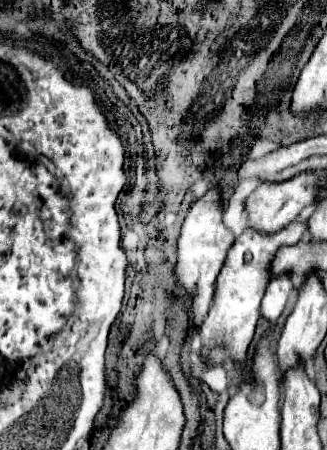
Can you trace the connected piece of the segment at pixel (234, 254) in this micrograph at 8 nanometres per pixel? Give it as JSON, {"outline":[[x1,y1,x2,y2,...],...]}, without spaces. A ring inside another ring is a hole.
{"outline":[[292,221,276,233,264,233,258,229,246,229,228,251,228,259,216,279,214,305,208,317,200,325,202,353,210,359,212,367,222,365,224,357,230,355,234,363,246,363,246,349,254,337,254,327,260,317,262,293,272,279,272,259,278,247,296,245,308,229,308,221]]}

